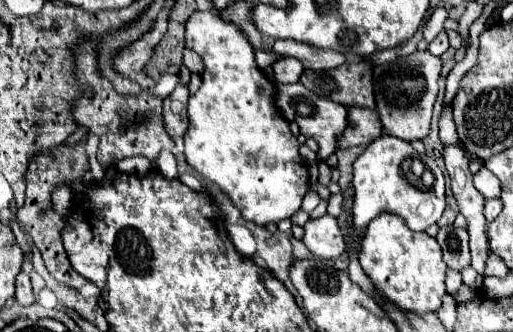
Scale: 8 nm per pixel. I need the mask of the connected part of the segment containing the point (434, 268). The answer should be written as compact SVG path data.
M383 213L369 227L361 241L359 263L365 275L373 281L387 301L391 301L403 313L437 313L441 309L441 297L445 295L445 265L441 259L441 247L435 237L427 233L411 233L399 217Z

